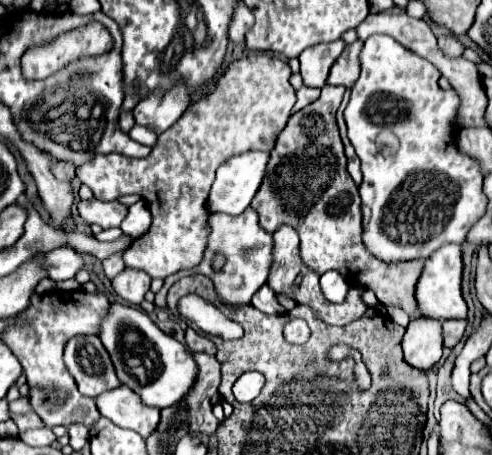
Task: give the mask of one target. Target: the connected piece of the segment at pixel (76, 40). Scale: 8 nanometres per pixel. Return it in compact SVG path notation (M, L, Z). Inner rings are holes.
M93 22L93 24L81 26L81 28L77 28L77 30L71 30L71 32L63 34L63 36L59 36L59 38L53 40L51 44L37 46L37 48L31 48L29 52L25 52L25 54L23 54L23 60L21 60L21 64L23 64L23 74L25 74L25 78L41 80L41 78L51 76L53 72L57 72L59 68L67 66L69 62L73 62L73 60L77 60L77 58L81 58L81 56L103 54L103 52L107 52L109 48L111 48L111 36L109 36L109 32L107 32L101 24Z

